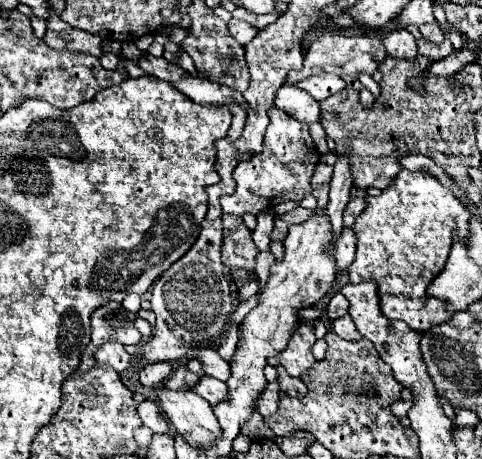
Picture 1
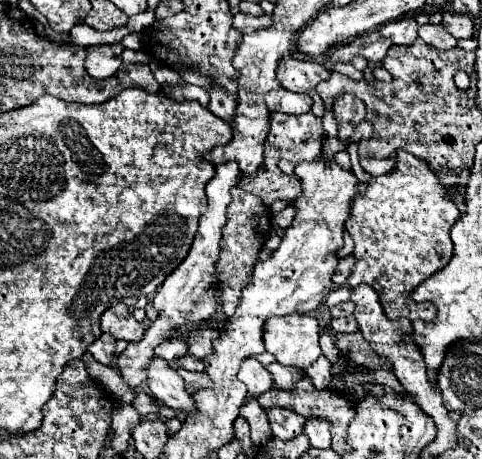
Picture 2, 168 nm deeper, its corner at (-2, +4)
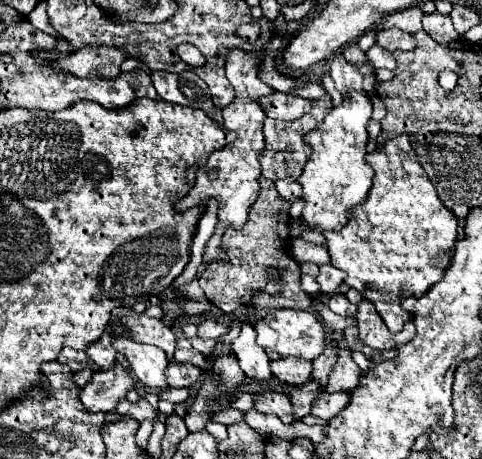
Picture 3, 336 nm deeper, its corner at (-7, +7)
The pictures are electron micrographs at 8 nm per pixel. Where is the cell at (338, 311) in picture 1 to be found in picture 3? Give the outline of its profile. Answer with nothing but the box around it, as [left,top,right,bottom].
[327,295,357,317]

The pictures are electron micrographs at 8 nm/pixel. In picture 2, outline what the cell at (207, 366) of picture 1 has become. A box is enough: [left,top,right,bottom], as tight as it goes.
[188,328,220,360]

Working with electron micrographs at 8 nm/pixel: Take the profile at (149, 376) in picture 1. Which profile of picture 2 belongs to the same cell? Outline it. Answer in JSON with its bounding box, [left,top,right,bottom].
[156,340,186,362]

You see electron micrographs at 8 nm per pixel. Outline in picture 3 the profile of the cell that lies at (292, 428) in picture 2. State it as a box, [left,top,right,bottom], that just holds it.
[255,391,293,423]

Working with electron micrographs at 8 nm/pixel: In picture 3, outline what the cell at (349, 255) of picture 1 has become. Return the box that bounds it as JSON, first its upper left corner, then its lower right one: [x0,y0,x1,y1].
[317,265,345,295]

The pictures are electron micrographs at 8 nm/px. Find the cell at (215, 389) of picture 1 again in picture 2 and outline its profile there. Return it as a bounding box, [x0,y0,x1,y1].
[178,368,212,394]

